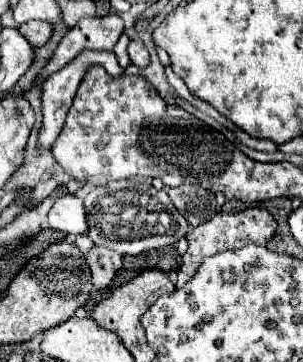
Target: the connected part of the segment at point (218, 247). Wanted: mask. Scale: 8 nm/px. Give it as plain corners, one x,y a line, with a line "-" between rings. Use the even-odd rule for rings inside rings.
259,207
245,209
245,211
239,211
239,213
217,213
217,215
213,215
209,221
205,221
199,227
195,227
187,235
189,249
183,255
183,263
179,267
179,277
177,277
177,283
175,285
177,287
185,285
191,279
191,275
197,271
197,267
203,263
205,257
217,255
217,253
227,251
227,249
241,249
243,245
249,245
249,243
267,245
267,241
273,237
273,231
275,229
277,229
275,219
269,215
269,211
259,209

